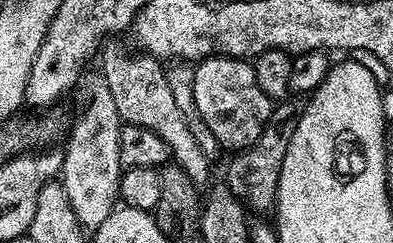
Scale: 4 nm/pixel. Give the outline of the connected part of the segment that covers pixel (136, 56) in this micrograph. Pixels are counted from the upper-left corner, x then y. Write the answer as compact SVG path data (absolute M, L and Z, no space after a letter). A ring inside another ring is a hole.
M109 46L101 51L100 73L112 92L112 100L116 100L116 112L122 117L123 123L128 126L143 126L156 132L156 136L160 136L160 140L168 144L173 165L188 172L195 186L205 187L211 181L211 159L206 158L200 144L196 144L196 136L192 136L188 120L184 120L184 115L177 106L172 88L168 88L163 63L145 52L129 54L122 46Z

